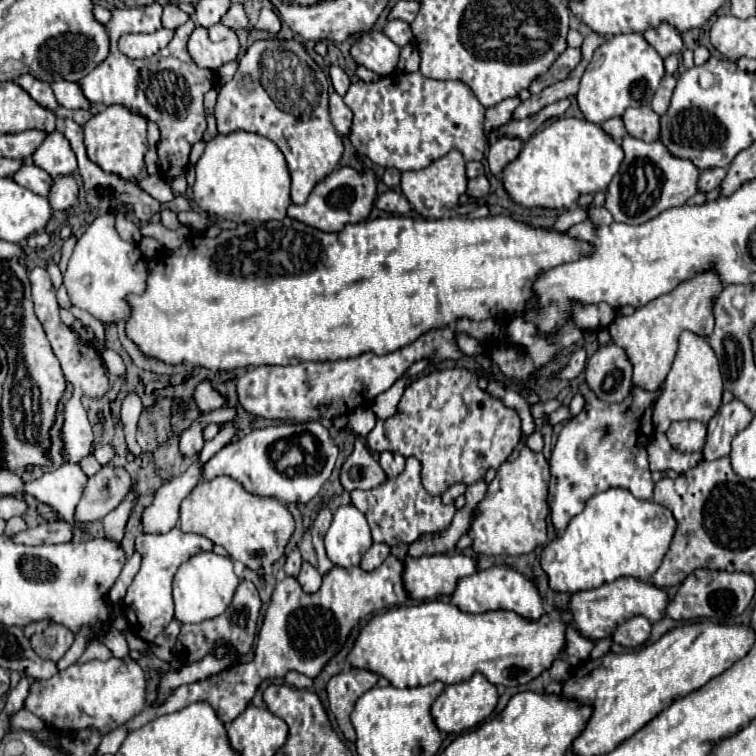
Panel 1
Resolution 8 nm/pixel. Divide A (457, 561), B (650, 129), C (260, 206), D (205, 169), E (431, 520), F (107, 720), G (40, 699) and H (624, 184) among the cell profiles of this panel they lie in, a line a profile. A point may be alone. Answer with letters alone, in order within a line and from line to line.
A
B
C D
E
F G
H

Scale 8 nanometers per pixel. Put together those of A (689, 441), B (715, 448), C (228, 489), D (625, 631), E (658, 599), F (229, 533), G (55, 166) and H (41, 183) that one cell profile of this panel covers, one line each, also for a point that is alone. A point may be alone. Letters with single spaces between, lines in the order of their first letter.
A
B
C F
D
E
G
H

